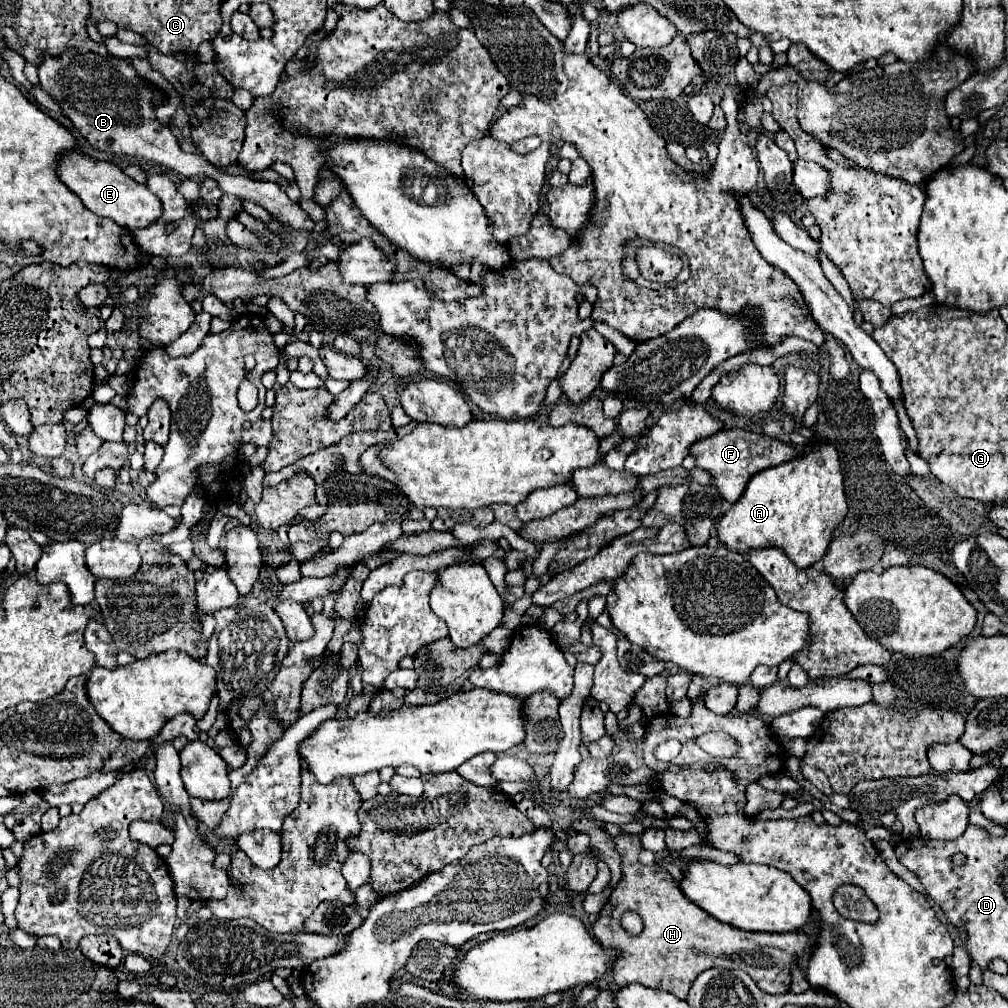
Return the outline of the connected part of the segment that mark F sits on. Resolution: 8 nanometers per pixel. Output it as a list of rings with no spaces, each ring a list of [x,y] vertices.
[[[731,428],[731,430],[721,430],[715,436],[695,442],[695,446],[691,446],[691,454],[695,456],[697,466],[713,474],[713,484],[721,490],[721,496],[727,502],[737,502],[743,490],[747,488],[747,482],[757,472],[797,458],[797,448],[765,434],[755,434],[743,428]]]

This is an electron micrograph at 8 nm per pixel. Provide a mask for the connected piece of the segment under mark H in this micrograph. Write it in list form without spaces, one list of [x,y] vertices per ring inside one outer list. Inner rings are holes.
[[[619,834],[615,836],[615,848],[621,854],[621,882],[609,894],[599,920],[593,924],[595,938],[607,948],[619,948],[623,954],[613,968],[613,980],[617,986],[637,982],[647,988],[659,988],[685,1000],[695,978],[707,968],[743,970],[753,982],[767,994],[785,994],[789,990],[789,964],[791,958],[807,948],[807,936],[793,934],[763,934],[763,932],[739,932],[739,928],[727,928],[719,920],[711,920],[707,912],[699,912],[681,892],[677,882],[667,870],[657,866],[643,866],[638,860],[643,850],[639,836]],[[635,910],[645,930],[639,936],[629,936],[621,928],[621,914]]]

